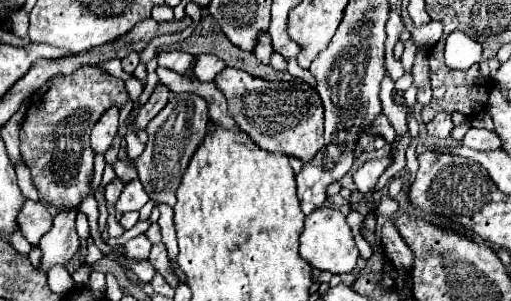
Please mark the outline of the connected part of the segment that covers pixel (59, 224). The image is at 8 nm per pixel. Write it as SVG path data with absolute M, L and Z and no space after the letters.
M61 211L53 219L51 231L41 237L39 249L43 255L41 255L41 263L37 267L41 273L47 273L55 265L67 267L67 263L77 253L79 235L75 231L75 215L77 215L77 211Z

